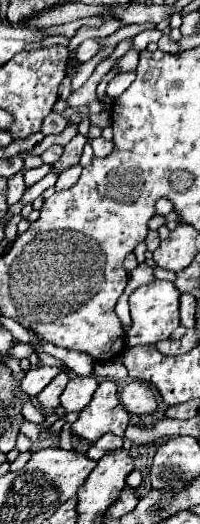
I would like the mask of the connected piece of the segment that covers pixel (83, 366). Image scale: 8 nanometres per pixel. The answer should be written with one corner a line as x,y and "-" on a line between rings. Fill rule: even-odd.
35,335
37,343
41,345
41,349
51,355
51,357
57,357
59,361
63,361
73,375
91,375
93,371
93,359
85,353
79,353
79,351
69,351
69,349
63,349
63,347
57,347
45,339
41,339
39,335

